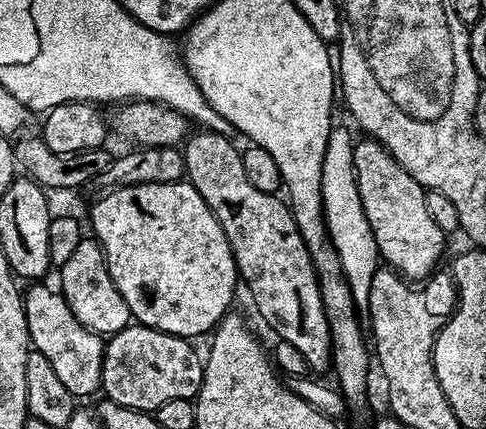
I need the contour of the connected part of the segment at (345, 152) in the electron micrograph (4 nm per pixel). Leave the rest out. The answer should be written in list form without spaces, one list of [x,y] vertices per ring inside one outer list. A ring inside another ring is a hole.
[[[330,129],[327,152],[323,156],[321,169],[321,208],[323,211],[324,229],[329,229],[329,238],[333,241],[336,261],[340,273],[349,285],[353,300],[357,304],[369,301],[371,292],[371,276],[379,269],[379,255],[375,236],[367,224],[367,216],[363,212],[363,204],[357,187],[355,164],[353,163],[353,147],[355,138],[345,130]]]

